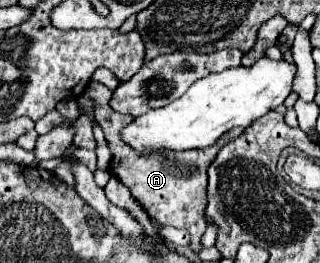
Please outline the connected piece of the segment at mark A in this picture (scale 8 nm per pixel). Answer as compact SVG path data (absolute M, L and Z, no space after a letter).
M90 82L86 92L94 98L96 102L96 120L102 126L110 152L112 152L112 162L110 162L110 170L114 172L114 176L130 188L132 196L144 206L144 210L148 212L148 216L160 224L160 226L174 226L174 228L186 228L192 236L192 244L198 246L200 238L206 230L206 218L204 218L204 206L206 206L206 170L210 166L210 162L216 158L218 150L228 144L234 136L230 132L226 132L226 136L222 136L222 140L218 140L218 144L206 148L206 150L194 150L194 152L170 152L170 150L162 150L162 152L154 152L154 154L146 154L140 156L136 154L130 146L126 146L120 138L120 130L130 124L132 116L126 114L118 114L108 106L108 100L112 96L110 88L106 88L100 82Z

